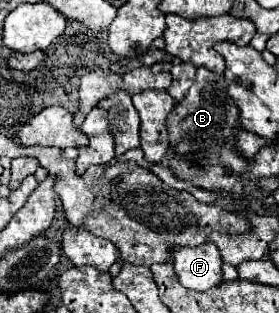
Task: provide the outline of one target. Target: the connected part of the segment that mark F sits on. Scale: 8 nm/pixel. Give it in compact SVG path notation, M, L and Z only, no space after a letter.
M204 243L198 247L174 247L170 251L172 267L180 283L188 289L206 291L222 283L222 259L214 243Z

